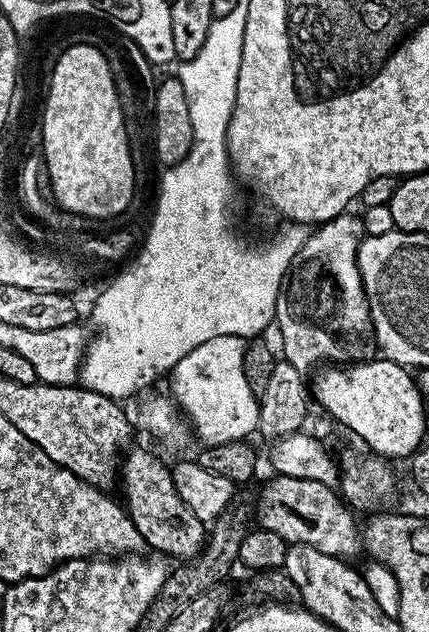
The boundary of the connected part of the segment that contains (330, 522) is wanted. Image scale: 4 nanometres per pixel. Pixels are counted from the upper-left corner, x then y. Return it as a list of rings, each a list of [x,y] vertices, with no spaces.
[[[277,474],[264,487],[264,500],[259,500],[254,519],[259,526],[278,533],[288,544],[310,545],[335,559],[351,560],[351,555],[361,554],[363,536],[361,528],[356,527],[357,516],[350,510],[347,502],[336,495],[331,486],[321,481],[303,480]]]

